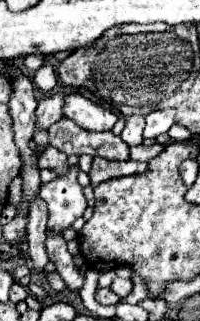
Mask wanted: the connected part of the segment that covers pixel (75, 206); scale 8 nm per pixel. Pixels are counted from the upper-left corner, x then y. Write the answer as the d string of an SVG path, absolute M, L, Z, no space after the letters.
M70 165L66 175L56 177L50 183L42 183L40 187L40 199L46 203L48 209L48 231L50 233L62 233L82 217L86 209L86 197L82 193L82 185L78 183L78 165Z

